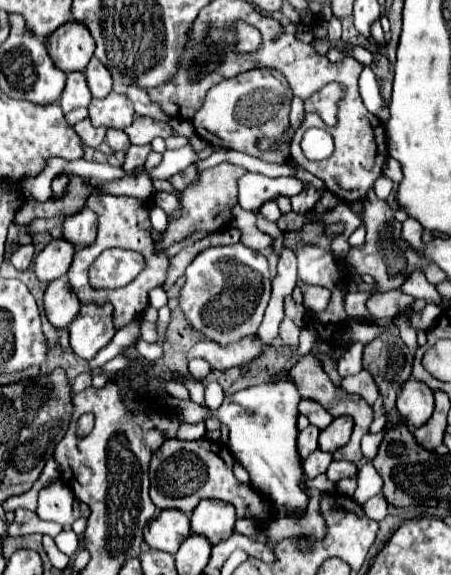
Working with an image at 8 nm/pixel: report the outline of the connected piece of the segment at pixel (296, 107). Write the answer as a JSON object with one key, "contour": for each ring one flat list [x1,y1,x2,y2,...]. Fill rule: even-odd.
{"contour":[[294,97,291,103,291,112,289,115,290,127,297,130,305,118,304,101,299,97]]}

